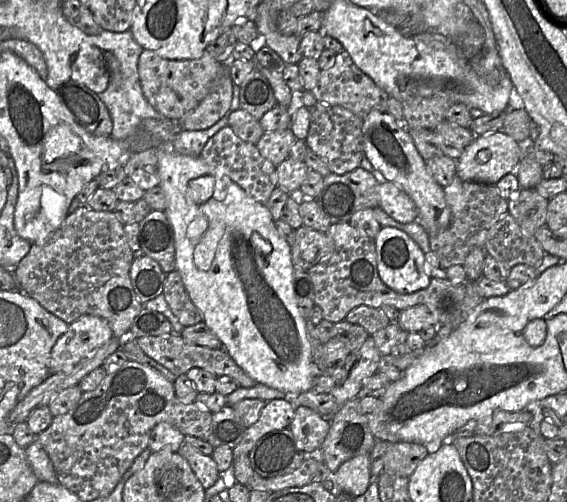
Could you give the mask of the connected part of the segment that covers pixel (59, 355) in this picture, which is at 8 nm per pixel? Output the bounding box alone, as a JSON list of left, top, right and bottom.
[49,315,113,373]

